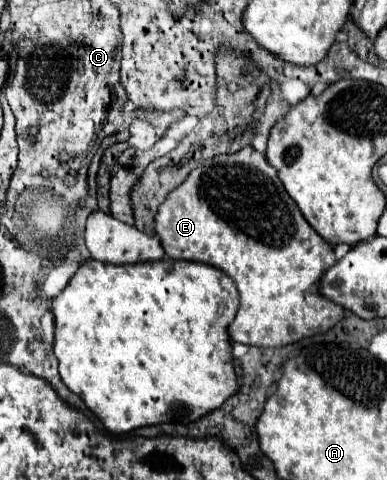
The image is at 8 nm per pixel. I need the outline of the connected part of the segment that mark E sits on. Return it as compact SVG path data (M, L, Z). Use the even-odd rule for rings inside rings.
M252 147L232 155L218 155L216 159L196 167L158 207L154 229L166 257L208 263L234 279L240 305L228 327L232 341L256 347L282 347L316 333L326 333L344 317L344 309L322 297L316 287L320 275L336 263L332 245L308 225L296 203L284 191L276 169L270 167L266 157Z

